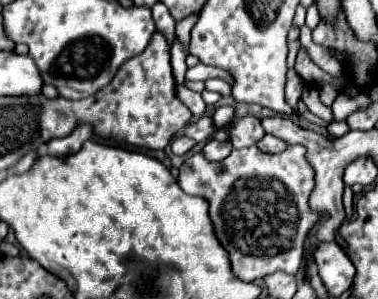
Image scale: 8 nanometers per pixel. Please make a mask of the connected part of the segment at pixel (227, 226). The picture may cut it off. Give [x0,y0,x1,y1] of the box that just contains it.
[178,145,318,279]

